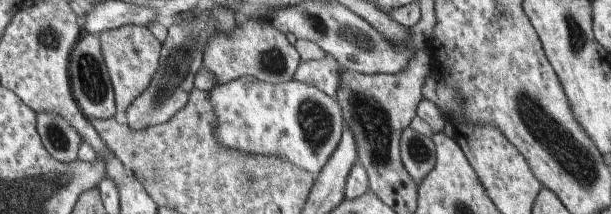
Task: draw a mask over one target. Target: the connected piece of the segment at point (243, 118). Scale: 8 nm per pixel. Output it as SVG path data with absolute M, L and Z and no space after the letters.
M245 76L217 84L208 92L209 103L215 115L213 139L217 139L217 143L229 151L241 151L247 155L271 155L316 177L339 143L343 129L341 107L336 98L325 95L311 85L299 83L295 79L285 83L267 83Z

